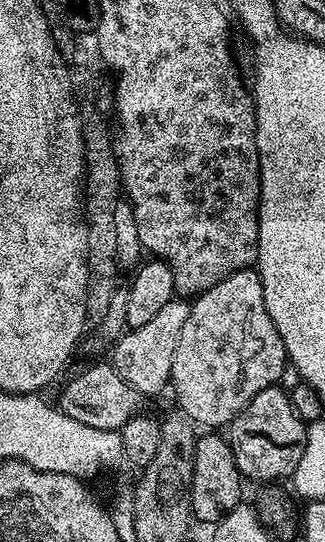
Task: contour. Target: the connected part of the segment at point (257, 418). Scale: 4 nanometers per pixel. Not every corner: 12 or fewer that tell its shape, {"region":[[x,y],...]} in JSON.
{"region":[[289,392],[255,394],[227,428],[246,481],[292,477],[307,424]]}

